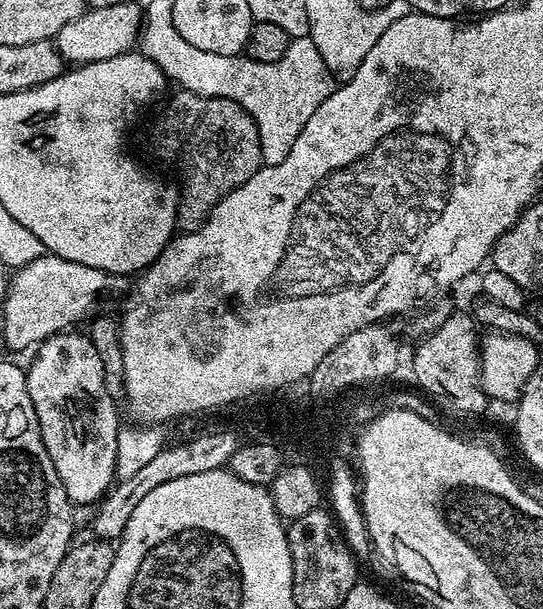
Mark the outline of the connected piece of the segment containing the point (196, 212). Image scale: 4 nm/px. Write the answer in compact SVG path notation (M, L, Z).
M175 90L151 132L151 140L165 159L179 167L177 228L180 233L201 227L225 194L240 188L264 165L261 138L253 118L229 98Z

